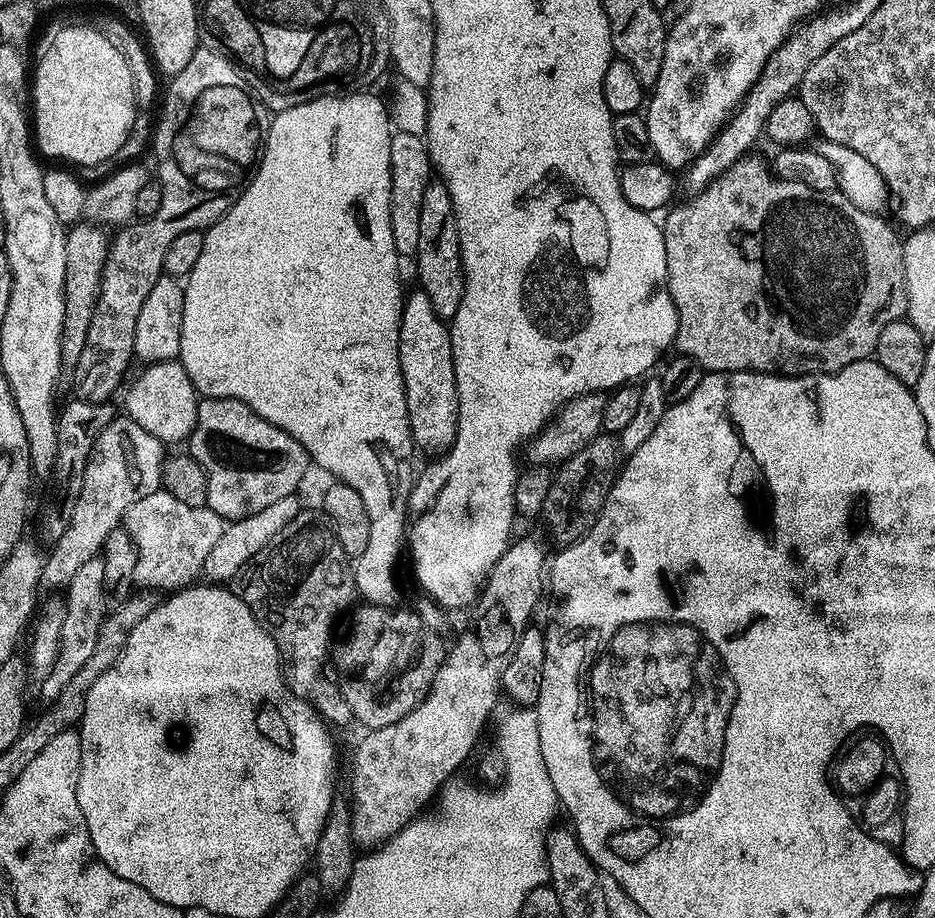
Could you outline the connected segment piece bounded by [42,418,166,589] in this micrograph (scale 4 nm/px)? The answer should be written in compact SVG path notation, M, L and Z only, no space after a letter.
M117 418L105 426L88 456L82 490L70 514L70 522L66 530L62 530L62 538L51 545L49 552L52 553L47 553L42 577L45 585L60 589L67 586L74 574L78 574L78 566L101 555L106 538L121 527L126 510L130 510L138 498L161 491L160 467L165 456L165 445L138 426L137 422Z

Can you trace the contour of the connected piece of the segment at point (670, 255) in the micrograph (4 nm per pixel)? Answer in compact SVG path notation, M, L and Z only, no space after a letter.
M749 154L741 157L740 160L730 165L726 171L714 177L704 188L699 189L695 193L693 200L688 200L685 204L677 203L675 207L667 213L669 214L665 220L662 220L664 229L664 241L666 242L666 270L668 271L668 293L676 307L678 314L678 330L676 331L675 347L678 349L679 355L688 356L694 362L698 362L705 373L710 372L766 372L777 376L818 376L821 374L831 374L842 370L846 366L850 366L859 360L867 360L873 355L878 346L878 334L882 334L882 330L886 330L886 326L890 326L890 322L905 319L908 310L908 299L906 298L906 274L904 273L904 245L901 237L896 237L896 232L880 217L876 212L867 212L866 210L858 210L858 206L854 206L854 202L850 202L844 197L844 193L837 190L835 192L823 192L822 190L814 190L810 186L806 186L801 180L788 180L785 176L777 174L767 164L762 157L757 154Z

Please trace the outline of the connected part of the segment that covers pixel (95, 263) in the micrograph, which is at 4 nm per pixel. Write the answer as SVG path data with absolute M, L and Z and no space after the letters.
M77 222L67 229L66 276L64 278L64 317L60 338L60 366L64 370L75 369L82 346L86 342L96 295L100 292L100 271L104 268L105 254L108 252L109 237L104 237L105 229L87 222Z

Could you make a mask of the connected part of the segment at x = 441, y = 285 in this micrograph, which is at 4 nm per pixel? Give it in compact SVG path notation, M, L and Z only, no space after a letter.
M433 182L426 186L426 194L422 194L422 214L418 214L418 226L422 229L418 234L418 250L414 257L416 263L416 276L420 279L419 291L426 294L434 314L445 322L450 322L458 314L458 306L462 302L464 293L464 267L460 261L460 243L456 229L456 215L454 206L450 202L448 187L443 182Z

